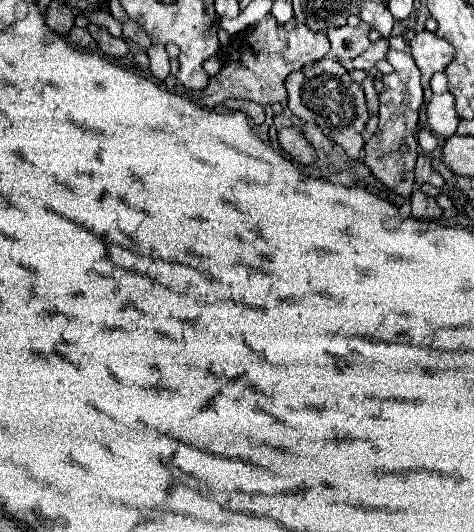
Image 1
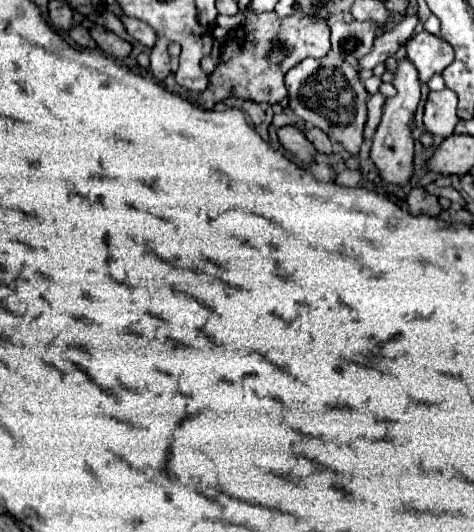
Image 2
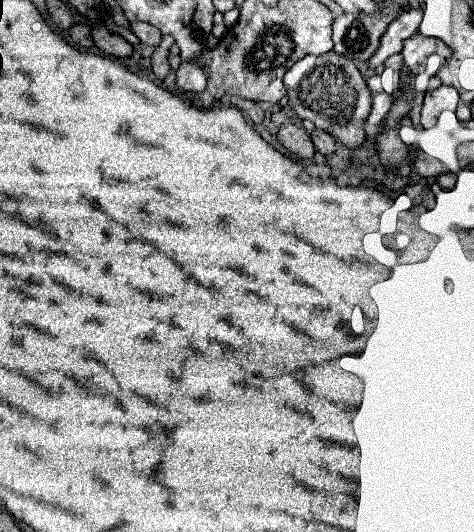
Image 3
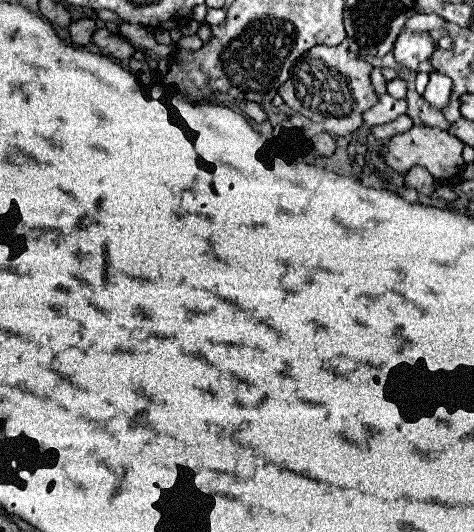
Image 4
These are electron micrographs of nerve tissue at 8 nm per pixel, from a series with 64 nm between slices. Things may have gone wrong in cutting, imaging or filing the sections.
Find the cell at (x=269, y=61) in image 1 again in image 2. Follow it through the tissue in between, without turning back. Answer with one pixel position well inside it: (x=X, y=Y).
(x=257, y=55)

